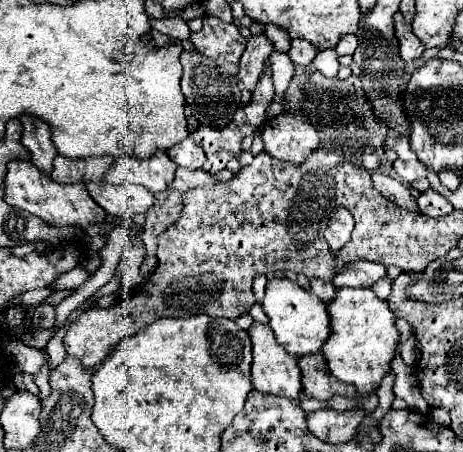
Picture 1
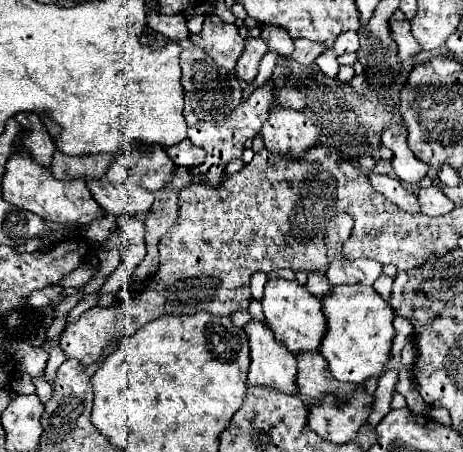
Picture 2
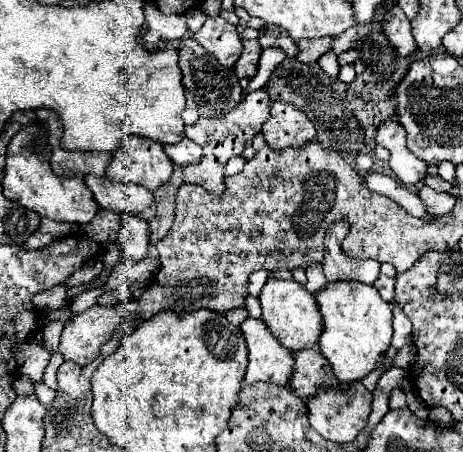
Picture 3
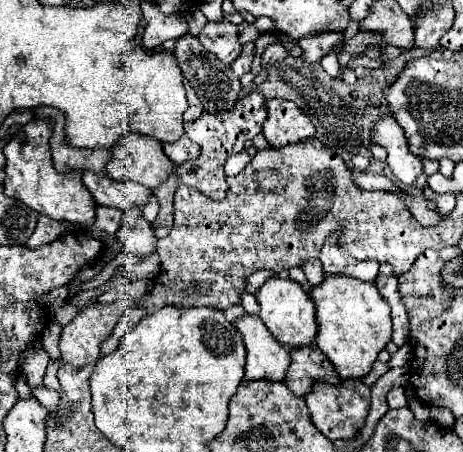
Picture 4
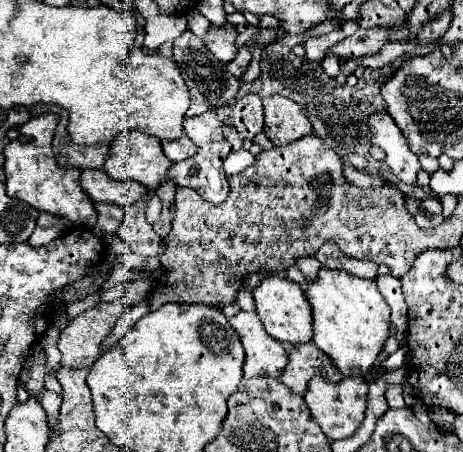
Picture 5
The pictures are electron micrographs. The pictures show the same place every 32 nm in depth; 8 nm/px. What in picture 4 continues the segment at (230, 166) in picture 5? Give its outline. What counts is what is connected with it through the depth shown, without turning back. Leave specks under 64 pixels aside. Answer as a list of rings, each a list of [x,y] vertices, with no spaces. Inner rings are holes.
[[[245,151],[230,156],[224,165],[226,176],[234,176],[239,174],[242,170],[244,170],[251,159],[252,157]]]

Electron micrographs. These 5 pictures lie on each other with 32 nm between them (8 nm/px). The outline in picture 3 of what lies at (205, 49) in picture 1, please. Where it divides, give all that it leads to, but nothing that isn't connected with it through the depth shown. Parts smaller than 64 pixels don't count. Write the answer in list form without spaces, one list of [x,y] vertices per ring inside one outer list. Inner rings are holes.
[[[208,16],[200,32],[192,36],[204,50],[218,60],[220,66],[232,68],[242,52],[242,40],[234,24],[228,24],[220,16]]]

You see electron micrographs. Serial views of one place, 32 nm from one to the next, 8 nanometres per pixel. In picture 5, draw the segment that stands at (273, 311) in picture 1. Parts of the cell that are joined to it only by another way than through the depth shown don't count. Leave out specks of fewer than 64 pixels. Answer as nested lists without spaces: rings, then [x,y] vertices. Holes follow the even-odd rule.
[[[276,274],[268,276],[262,280],[260,286],[252,290],[252,296],[256,300],[256,312],[272,338],[276,338],[282,344],[306,344],[312,340],[314,330],[312,330],[312,308],[304,296],[304,290],[300,284],[288,280],[288,278],[278,278]]]

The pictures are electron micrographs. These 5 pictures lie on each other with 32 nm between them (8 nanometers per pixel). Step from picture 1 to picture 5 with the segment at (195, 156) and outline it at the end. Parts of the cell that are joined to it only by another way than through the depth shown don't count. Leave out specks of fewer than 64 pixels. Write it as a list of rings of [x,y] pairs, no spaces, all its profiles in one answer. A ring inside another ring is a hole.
[[[182,136],[180,140],[172,140],[172,142],[162,142],[162,148],[172,162],[182,162],[196,154],[196,144],[192,144],[188,136]]]

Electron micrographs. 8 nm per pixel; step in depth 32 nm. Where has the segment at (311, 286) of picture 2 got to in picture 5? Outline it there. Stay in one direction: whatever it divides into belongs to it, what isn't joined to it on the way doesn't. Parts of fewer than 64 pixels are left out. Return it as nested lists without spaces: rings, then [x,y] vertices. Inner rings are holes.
[[[304,258],[296,266],[302,270],[302,274],[306,276],[306,280],[318,280],[318,270],[320,270],[322,264],[316,258]]]

